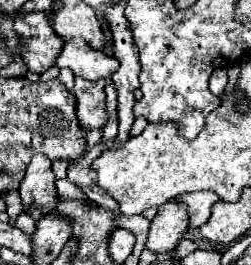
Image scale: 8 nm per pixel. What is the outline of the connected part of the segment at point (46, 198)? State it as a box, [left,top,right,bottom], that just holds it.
[19,155,57,209]

